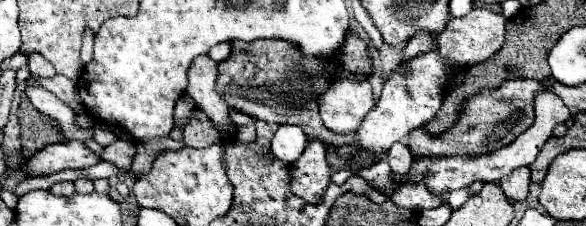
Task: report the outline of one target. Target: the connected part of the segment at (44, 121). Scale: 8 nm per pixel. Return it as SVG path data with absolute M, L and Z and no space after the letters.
M22 93L22 103L18 107L18 119L22 125L22 155L26 159L36 155L48 145L64 143L56 119L42 115L24 93Z

